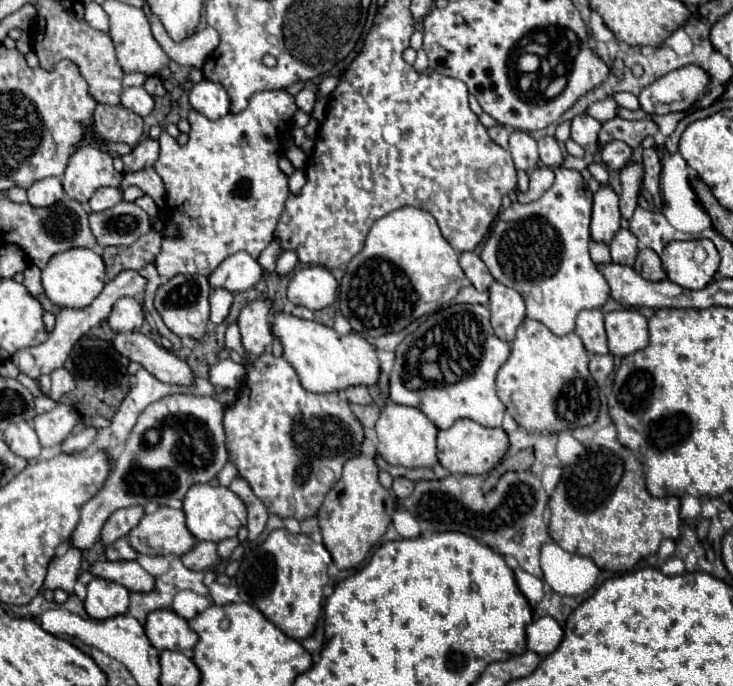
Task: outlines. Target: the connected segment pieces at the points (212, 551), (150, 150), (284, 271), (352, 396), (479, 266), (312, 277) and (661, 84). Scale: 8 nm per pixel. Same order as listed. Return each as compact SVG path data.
M197 542L197 546L181 556L181 562L189 570L205 570L217 562L217 544L215 542Z
M143 138L131 154L121 156L124 164L123 172L133 172L133 170L141 170L147 166L153 166L155 160L159 156L159 142L153 138Z
M285 252L285 254L281 254L279 256L279 260L277 260L277 268L275 268L275 272L277 272L277 276L287 276L293 268L295 268L295 264L297 264L297 256L293 254L293 252Z
M351 386L345 390L345 394L347 394L347 400L353 404L363 404L363 406L373 404L373 398L365 386Z
M463 252L459 256L459 264L465 272L465 276L471 280L471 284L483 292L483 290L489 290L489 286L493 284L493 276L489 274L487 266L483 264L483 260L479 258L479 254L475 252Z
M325 266L301 268L289 280L287 298L309 310L323 310L337 298L337 280Z
M685 66L657 78L639 94L639 104L645 114L669 114L689 110L691 104L707 90L711 76L699 66Z

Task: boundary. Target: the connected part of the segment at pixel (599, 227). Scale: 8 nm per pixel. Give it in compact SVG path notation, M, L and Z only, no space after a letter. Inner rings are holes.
M607 184L593 194L593 218L591 218L591 238L599 242L611 242L613 234L619 230L619 196Z

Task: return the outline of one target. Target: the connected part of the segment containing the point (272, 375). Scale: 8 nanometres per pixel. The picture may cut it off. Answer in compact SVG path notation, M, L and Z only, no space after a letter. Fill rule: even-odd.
M263 354L263 358L257 358L251 364L247 380L237 394L237 402L225 408L223 426L227 434L227 450L231 460L237 464L239 476L251 484L269 514L295 520L305 520L319 512L323 498L331 486L339 482L343 464L355 458L355 454L359 454L359 446L363 444L363 426L351 412L349 402L339 398L337 392L313 394L305 390L295 368L283 356L275 358L273 354Z

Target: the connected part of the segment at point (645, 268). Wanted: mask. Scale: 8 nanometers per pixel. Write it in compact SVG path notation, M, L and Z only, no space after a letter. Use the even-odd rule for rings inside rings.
M641 248L639 250L633 268L635 268L637 274L641 274L645 280L651 280L651 282L657 282L657 280L665 280L667 278L667 274L665 274L665 270L661 266L659 256L653 250L647 250L647 248Z

